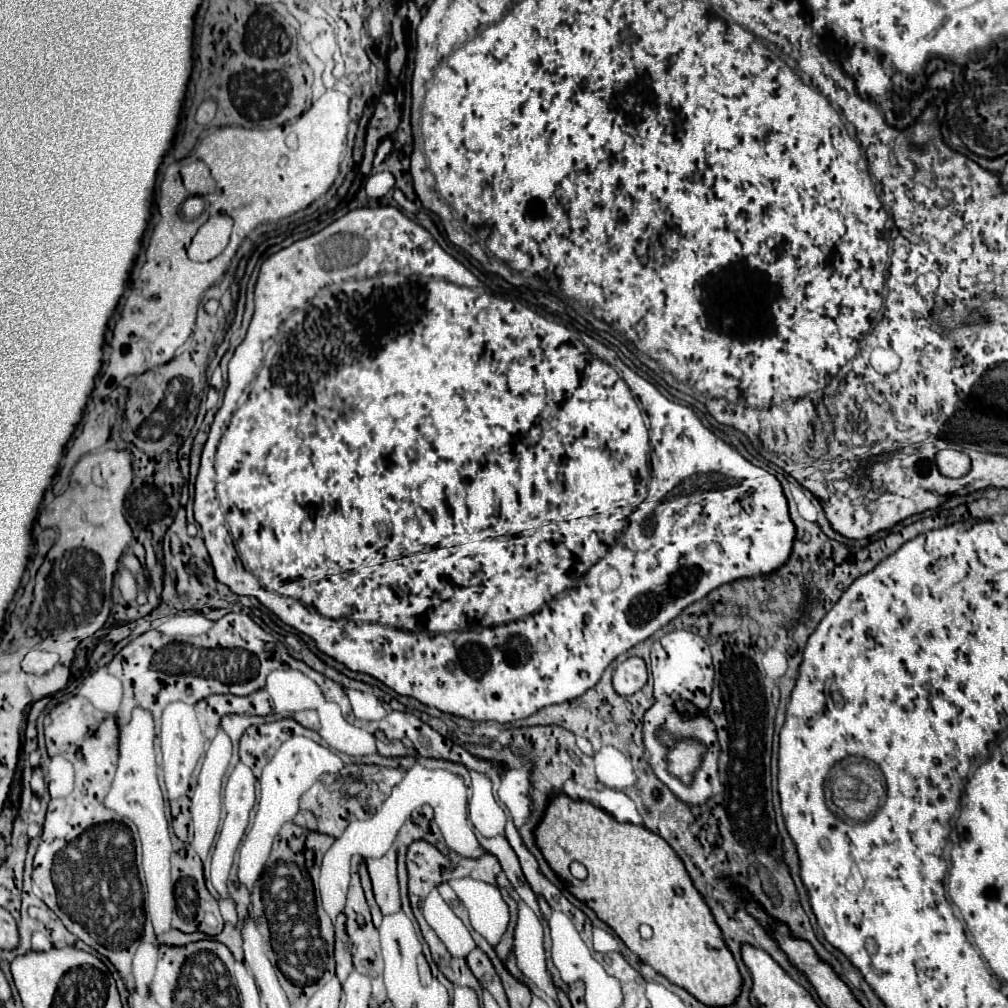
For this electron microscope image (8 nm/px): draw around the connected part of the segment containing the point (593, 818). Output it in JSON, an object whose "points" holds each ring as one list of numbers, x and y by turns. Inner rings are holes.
{"points":[[567,794,551,796,543,820,535,828,535,842,551,870,563,880,567,890,581,902,585,902,599,920,611,926,617,936,627,944,631,952,639,956,641,962,655,968,659,974,669,978,673,984,685,988,703,1004,725,1006,731,1004,741,990,741,976,737,964,727,950,721,930,717,928,707,904,701,900,701,894,693,888,685,866,673,848,657,834,647,830,641,824,619,822,605,810,593,806,587,800,573,800],[571,862,581,862,587,868,587,878,573,878,569,866],[639,924,649,924,653,928,653,938,643,940,639,936]]}

